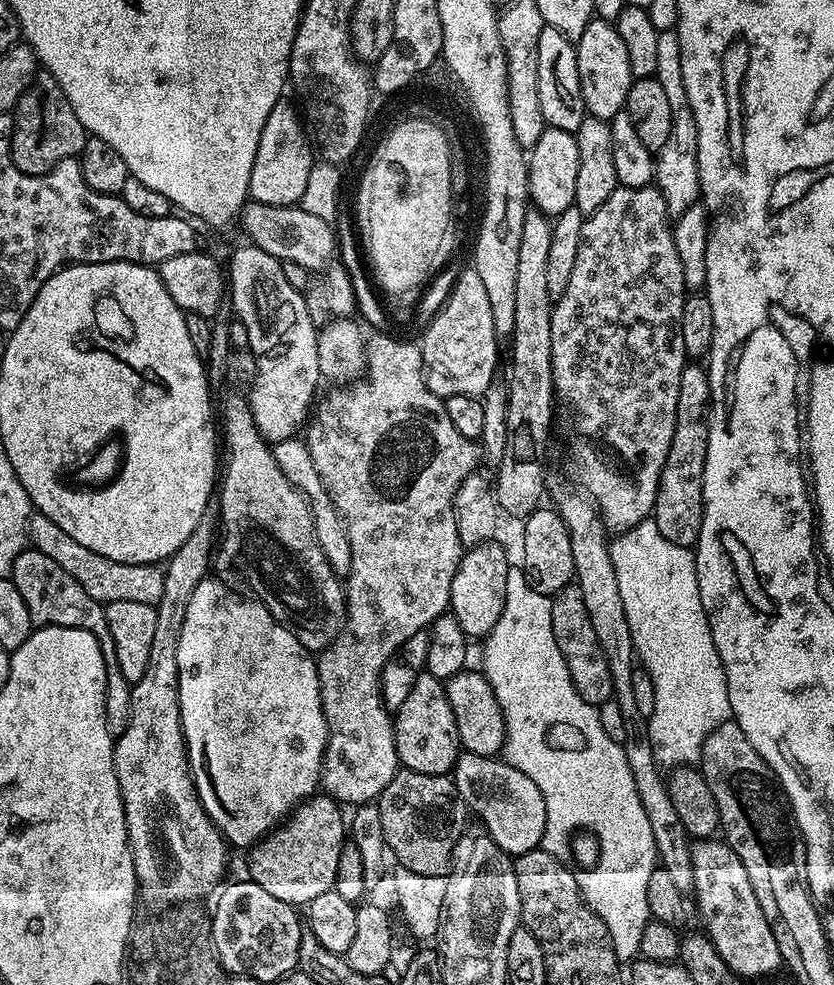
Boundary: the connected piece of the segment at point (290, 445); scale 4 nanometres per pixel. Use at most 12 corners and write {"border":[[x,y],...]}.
{"border":[[303,439],[271,445],[278,470],[308,499],[322,554],[347,577],[348,526]]}

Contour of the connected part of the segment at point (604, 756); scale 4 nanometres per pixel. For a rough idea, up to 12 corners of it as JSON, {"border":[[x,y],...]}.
{"border":[[509,567],[482,671],[503,759],[542,790],[616,959],[640,953],[658,864],[624,745],[574,690],[551,599]]}

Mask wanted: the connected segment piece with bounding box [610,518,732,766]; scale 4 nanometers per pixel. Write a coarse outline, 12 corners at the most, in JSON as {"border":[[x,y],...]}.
{"border":[[649,518],[611,541],[661,766],[732,707],[696,553]]}

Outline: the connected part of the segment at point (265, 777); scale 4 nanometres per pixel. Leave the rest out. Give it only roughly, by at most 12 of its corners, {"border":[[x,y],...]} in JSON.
{"border":[[198,582],[178,702],[204,812],[251,849],[321,787],[317,657]]}

